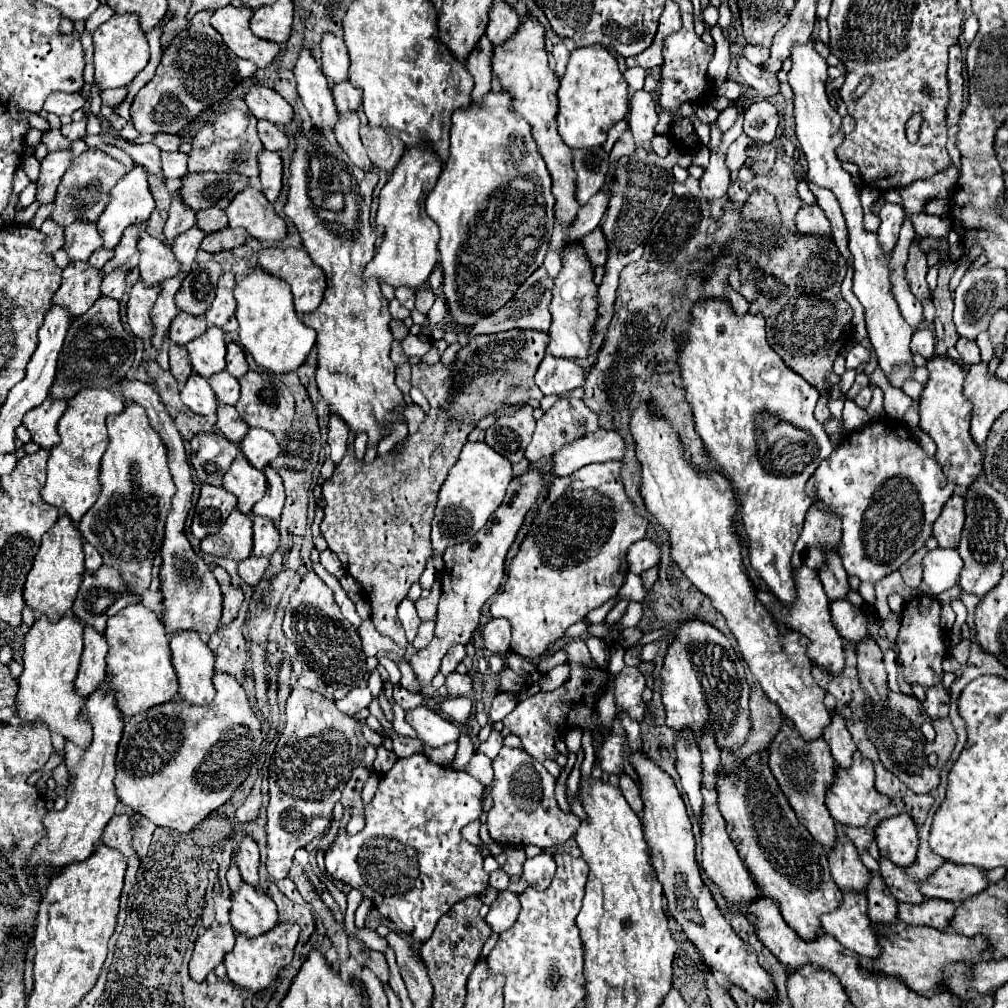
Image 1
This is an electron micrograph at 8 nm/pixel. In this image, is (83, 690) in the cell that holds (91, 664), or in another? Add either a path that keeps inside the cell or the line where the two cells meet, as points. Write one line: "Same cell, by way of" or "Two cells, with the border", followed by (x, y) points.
Same cell, by way of (92, 677)

